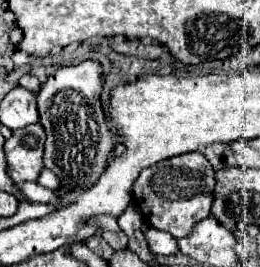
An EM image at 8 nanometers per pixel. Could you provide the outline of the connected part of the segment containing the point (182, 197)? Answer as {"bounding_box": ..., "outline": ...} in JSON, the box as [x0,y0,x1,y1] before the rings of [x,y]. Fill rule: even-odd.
{"bounding_box":[134,152,214,240],"outline":[[[200,152],[180,154],[168,160],[162,160],[160,166],[144,168],[134,182],[134,198],[144,200],[146,218],[150,226],[170,232],[176,240],[190,234],[196,222],[210,216],[210,202],[214,190],[214,168]]]}

